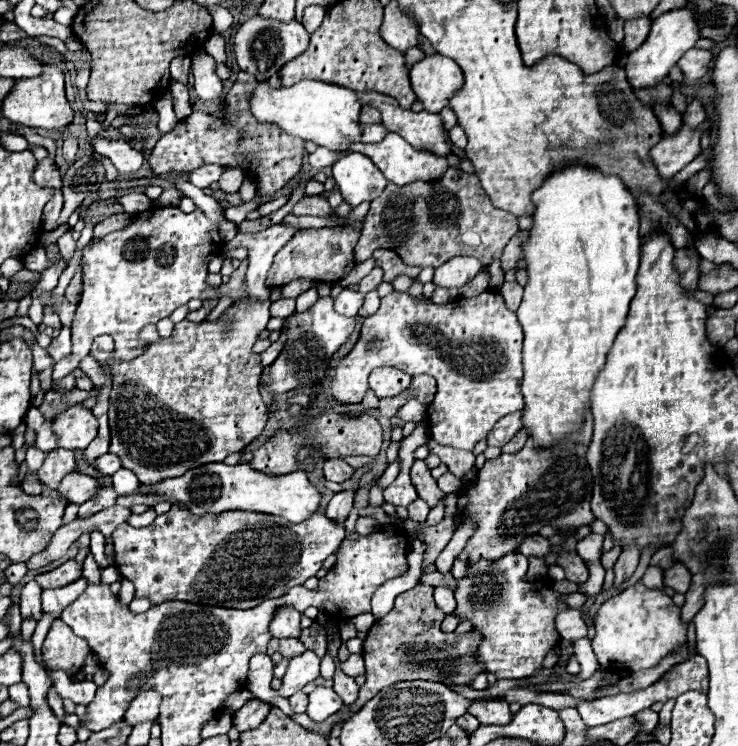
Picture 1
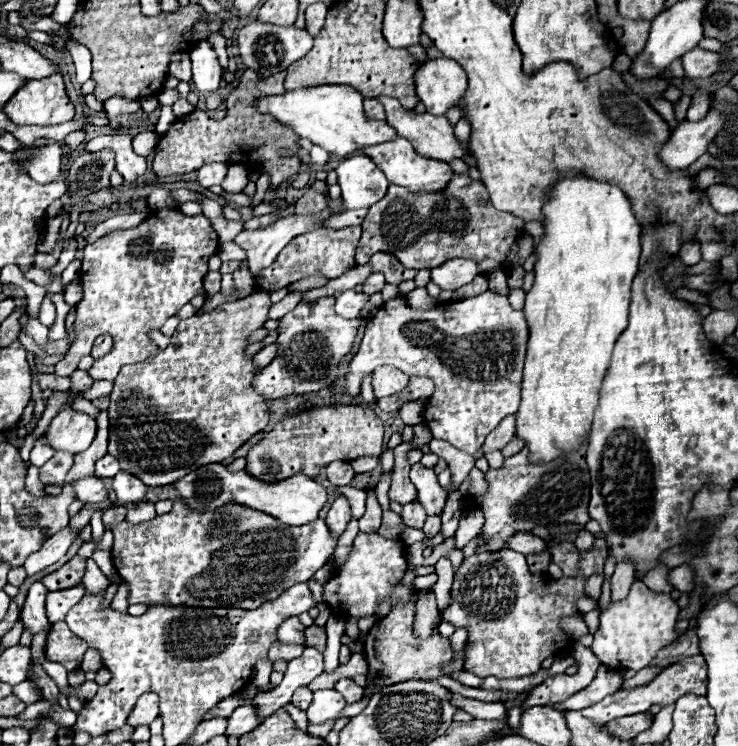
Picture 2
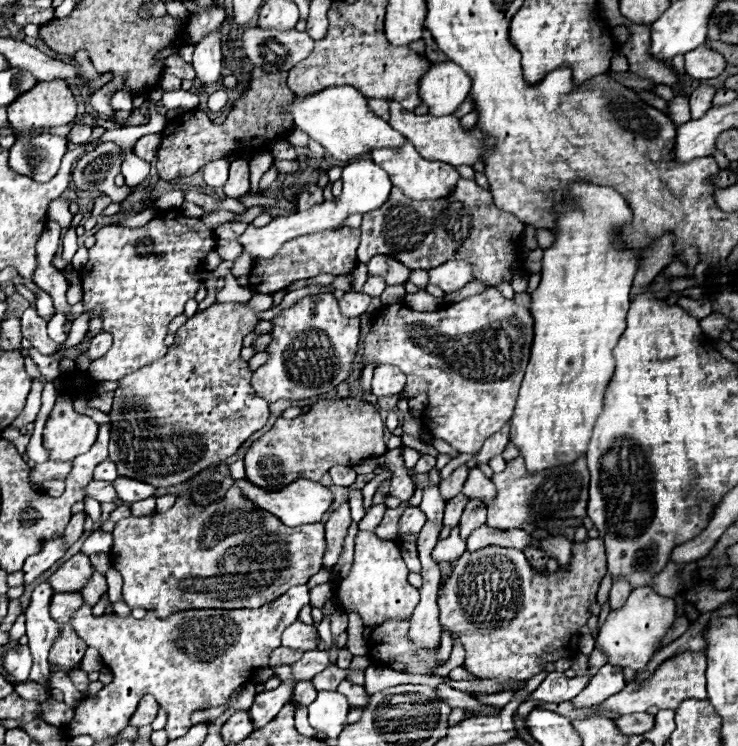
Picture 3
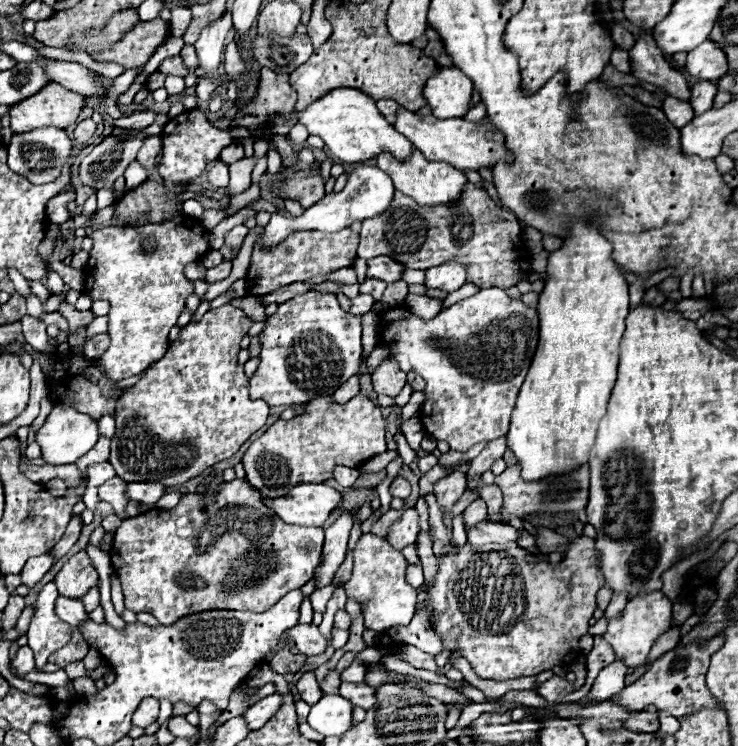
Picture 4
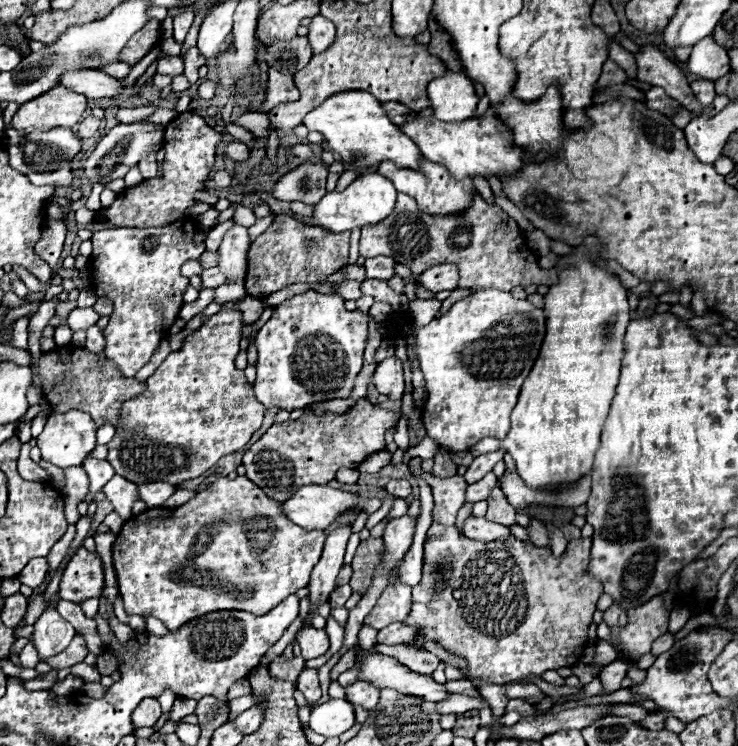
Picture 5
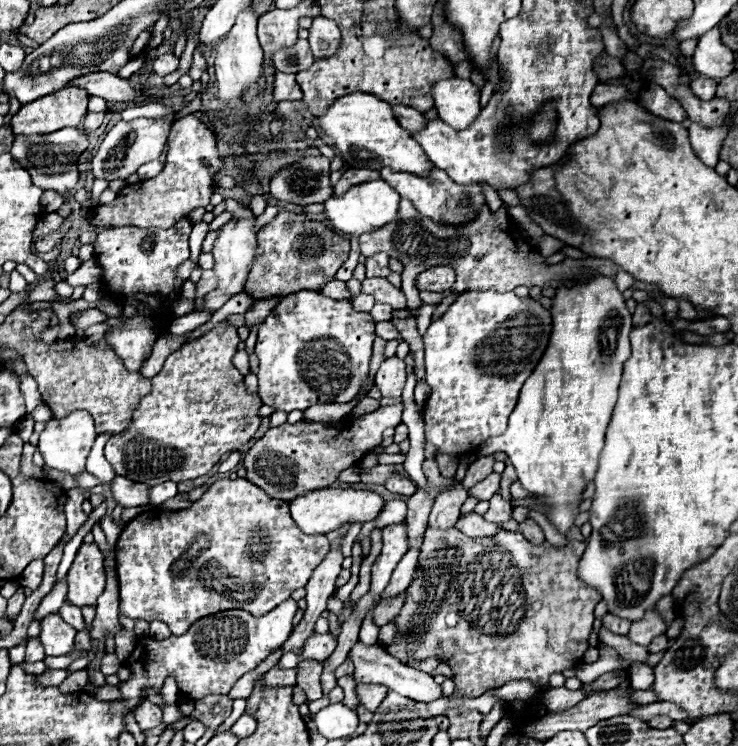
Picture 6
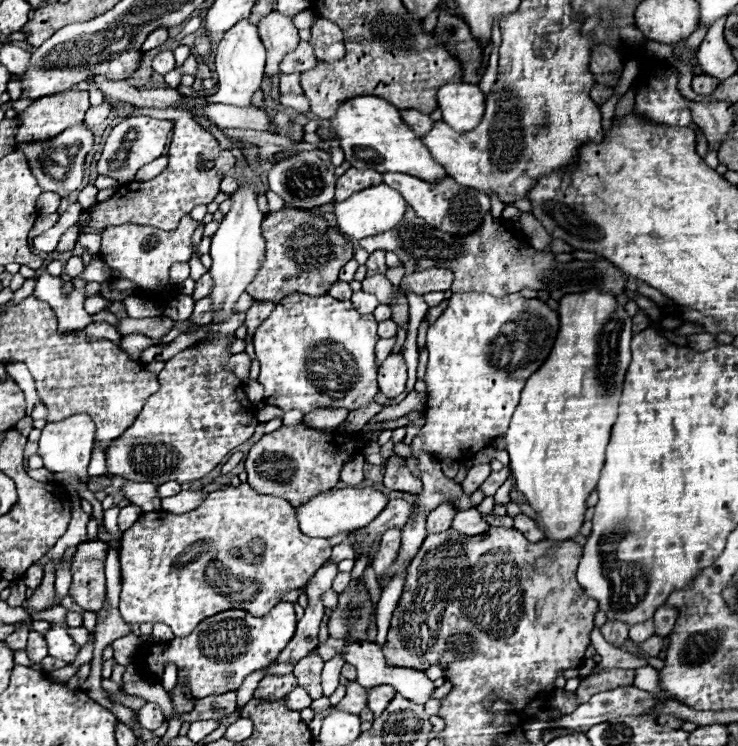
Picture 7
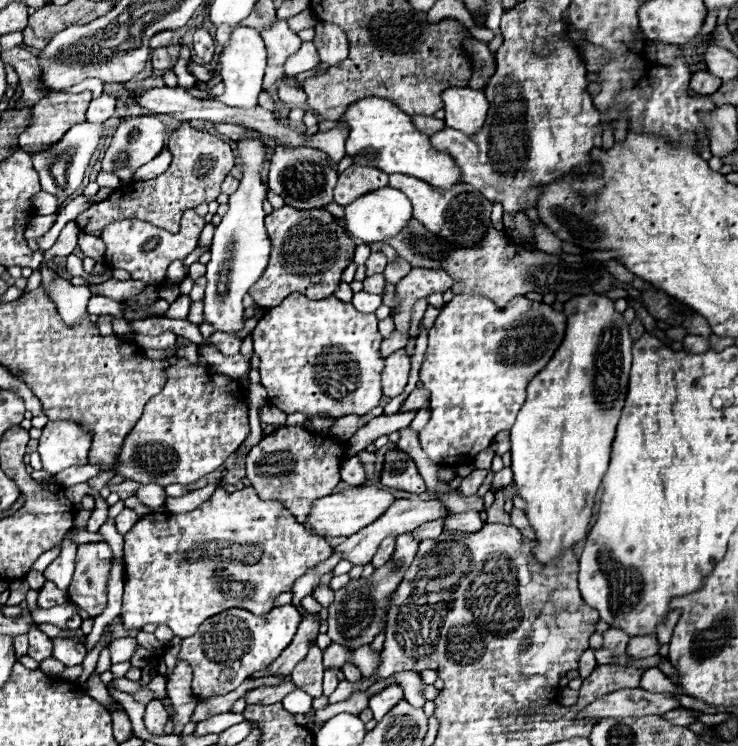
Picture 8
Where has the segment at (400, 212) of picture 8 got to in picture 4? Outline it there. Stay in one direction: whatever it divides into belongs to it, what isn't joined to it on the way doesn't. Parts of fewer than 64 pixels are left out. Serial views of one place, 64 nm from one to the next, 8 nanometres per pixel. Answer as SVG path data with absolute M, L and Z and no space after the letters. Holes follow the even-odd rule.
M356 164L352 170L346 172L348 182L342 192L338 194L326 194L320 202L314 206L306 208L302 216L282 216L282 214L272 214L270 222L266 224L264 232L256 238L260 248L270 250L272 246L280 244L284 238L288 238L294 232L302 230L320 230L320 232L338 232L346 226L350 226L354 220L364 220L364 218L374 218L376 214L382 214L386 206L392 202L392 180L390 176L380 170L378 166L372 164Z

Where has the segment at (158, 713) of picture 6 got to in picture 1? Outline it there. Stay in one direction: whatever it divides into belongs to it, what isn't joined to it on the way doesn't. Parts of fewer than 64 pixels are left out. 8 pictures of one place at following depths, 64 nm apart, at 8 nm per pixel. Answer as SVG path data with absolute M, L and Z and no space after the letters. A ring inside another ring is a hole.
M154 690L142 692L128 704L124 720L132 726L146 722L146 720L156 720L158 710L160 710L160 702L162 702L162 696L158 692L154 692Z

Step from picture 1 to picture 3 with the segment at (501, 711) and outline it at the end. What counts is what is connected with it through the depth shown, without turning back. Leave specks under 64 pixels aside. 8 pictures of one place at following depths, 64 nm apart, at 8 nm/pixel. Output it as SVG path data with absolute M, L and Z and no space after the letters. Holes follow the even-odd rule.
M446 684L438 686L438 694L440 698L444 698L444 702L448 702L452 708L466 708L468 712L474 712L476 716L496 716L500 714L500 708L494 708L494 706L484 706L480 704L474 696L466 694L466 692L460 692L460 690L454 690Z

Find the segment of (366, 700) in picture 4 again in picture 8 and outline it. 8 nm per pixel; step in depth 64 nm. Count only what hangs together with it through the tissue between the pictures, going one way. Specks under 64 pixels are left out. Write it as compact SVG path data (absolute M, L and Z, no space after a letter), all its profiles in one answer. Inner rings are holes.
M388 686L378 694L374 694L370 698L370 710L374 712L374 720L380 720L402 698L404 698L404 692L400 692L400 686Z

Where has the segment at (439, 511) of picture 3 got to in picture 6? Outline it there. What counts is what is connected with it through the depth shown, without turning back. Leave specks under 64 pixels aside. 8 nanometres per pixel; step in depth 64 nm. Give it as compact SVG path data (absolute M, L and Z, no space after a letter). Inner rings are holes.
M428 528L424 534L414 582L406 590L406 604L400 612L400 618L396 618L396 622L394 622L400 630L400 638L388 646L388 652L402 662L406 662L408 658L420 660L420 658L430 658L430 656L446 662L454 670L454 682L458 686L458 690L452 696L468 696L468 698L480 696L492 688L500 688L502 684L506 684L510 680L532 680L534 686L542 688L544 684L548 684L550 674L562 672L566 668L574 668L582 660L582 654L588 648L588 636L590 636L592 620L594 620L594 606L598 604L598 600L602 600L602 596L596 588L588 586L586 582L582 582L578 578L578 564L582 560L586 546L588 546L588 542L570 540L564 548L556 550L548 542L544 542L542 546L536 546L536 544L528 542L522 534L514 534L508 530L502 530L502 534L496 534L496 538L468 538L468 536L460 534L460 530L456 530L456 528L446 528L446 530Z

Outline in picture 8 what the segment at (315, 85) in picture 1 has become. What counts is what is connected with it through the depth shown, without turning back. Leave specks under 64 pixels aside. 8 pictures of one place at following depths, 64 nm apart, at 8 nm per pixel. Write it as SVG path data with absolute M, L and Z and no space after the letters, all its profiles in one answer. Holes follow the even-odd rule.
M364 98L350 104L340 122L348 126L346 154L354 160L354 164L374 166L378 170L384 170L386 174L398 172L416 176L440 188L450 188L452 184L460 182L460 172L456 170L452 158L448 158L448 154L436 154L428 138L412 126L410 116L404 114L396 104L384 98Z

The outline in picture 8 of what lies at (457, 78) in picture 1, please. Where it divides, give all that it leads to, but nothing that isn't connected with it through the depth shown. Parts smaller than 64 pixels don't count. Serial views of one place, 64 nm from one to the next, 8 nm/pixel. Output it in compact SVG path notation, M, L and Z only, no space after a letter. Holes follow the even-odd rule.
M452 86L442 92L442 102L446 110L446 126L456 128L464 134L476 134L476 130L480 130L484 124L488 112L484 90Z

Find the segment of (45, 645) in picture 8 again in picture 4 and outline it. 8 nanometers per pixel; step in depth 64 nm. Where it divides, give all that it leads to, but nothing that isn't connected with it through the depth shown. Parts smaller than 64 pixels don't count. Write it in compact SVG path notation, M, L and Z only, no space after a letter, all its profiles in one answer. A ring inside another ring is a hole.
M28 646L18 648L18 652L16 652L16 656L12 658L10 666L12 666L18 674L28 674L28 672L32 672L32 670L34 670L34 654L32 654L32 650L30 650Z

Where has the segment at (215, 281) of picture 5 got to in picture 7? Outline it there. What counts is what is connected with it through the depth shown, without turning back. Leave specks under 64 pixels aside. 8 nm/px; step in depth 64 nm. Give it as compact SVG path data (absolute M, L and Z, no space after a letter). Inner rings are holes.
M206 272L200 280L196 280L196 290L194 290L194 294L192 294L192 298L194 300L200 300L200 298L204 298L204 296L208 296L210 292L212 292L212 276L210 276L210 272Z

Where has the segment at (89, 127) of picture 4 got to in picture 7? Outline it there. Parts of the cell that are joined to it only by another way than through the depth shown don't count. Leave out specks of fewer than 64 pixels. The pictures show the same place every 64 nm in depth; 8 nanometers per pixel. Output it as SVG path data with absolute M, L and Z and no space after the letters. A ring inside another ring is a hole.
M102 102L100 106L90 108L90 110L86 112L84 124L86 124L86 126L98 126L98 124L102 124L102 122L108 118L108 114L110 114L110 104L108 104L108 102Z

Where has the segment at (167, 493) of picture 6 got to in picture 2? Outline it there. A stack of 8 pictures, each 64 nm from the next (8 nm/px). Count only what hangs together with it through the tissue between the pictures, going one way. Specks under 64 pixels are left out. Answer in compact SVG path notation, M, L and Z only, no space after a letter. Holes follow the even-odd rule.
M120 470L114 476L112 488L114 488L118 500L122 500L122 502L140 502L146 494L146 486L140 482L140 478L136 478L124 470Z

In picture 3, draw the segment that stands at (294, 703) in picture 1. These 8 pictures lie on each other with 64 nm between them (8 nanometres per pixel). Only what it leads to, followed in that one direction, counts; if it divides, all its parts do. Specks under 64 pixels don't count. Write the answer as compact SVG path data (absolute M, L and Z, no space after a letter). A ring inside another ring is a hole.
M298 682L296 686L294 686L294 702L296 704L300 704L300 706L308 706L314 698L316 698L316 690L314 690L314 686L312 686L312 682Z

